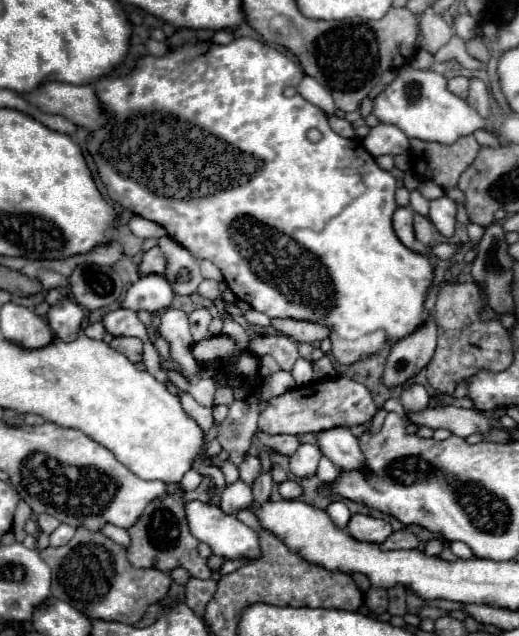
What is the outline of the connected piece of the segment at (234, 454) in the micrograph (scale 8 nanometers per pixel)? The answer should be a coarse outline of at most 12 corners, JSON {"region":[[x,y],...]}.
{"region":[[234,401],[218,441],[236,467],[258,431],[258,405]]}

